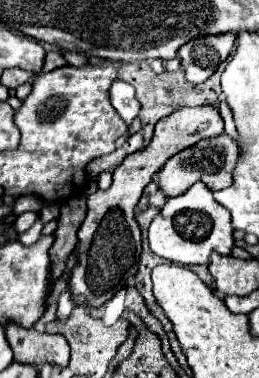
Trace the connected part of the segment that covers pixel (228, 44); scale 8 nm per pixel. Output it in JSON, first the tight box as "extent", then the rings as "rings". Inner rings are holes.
{"extent":[178,34,236,84],"rings":[[[216,34],[194,38],[182,46],[178,58],[186,70],[186,80],[194,84],[204,82],[218,68],[218,64],[228,58],[234,42],[236,34]]]}

